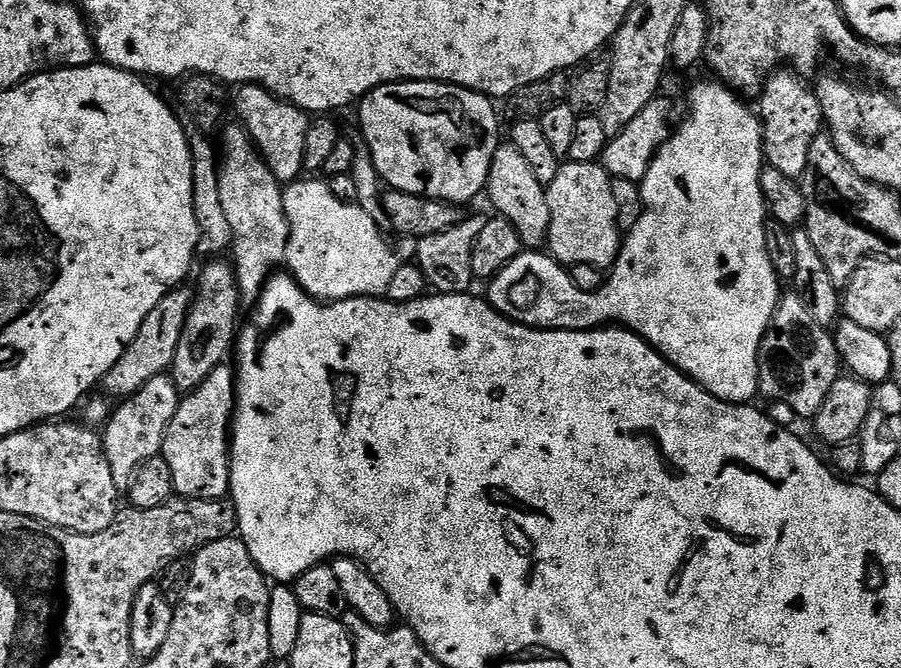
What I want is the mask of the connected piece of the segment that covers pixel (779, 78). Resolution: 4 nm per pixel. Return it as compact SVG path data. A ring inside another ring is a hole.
M777 70L769 76L758 94L758 115L764 130L764 158L767 167L782 170L786 178L799 181L810 162L814 138L825 131L822 106L807 79L791 70Z

